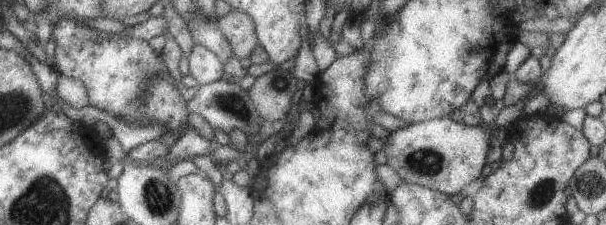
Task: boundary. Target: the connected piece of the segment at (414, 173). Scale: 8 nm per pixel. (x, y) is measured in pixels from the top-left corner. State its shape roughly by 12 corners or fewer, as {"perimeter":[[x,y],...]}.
{"perimeter":[[445,116],[390,132],[386,165],[451,197],[493,134]]}

